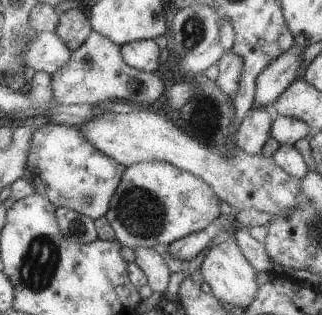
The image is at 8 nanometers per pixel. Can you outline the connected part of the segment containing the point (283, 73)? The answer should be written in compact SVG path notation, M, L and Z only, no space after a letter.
M297 43L286 50L279 58L271 61L256 78L254 106L265 107L271 104L295 80L303 64L305 48Z

